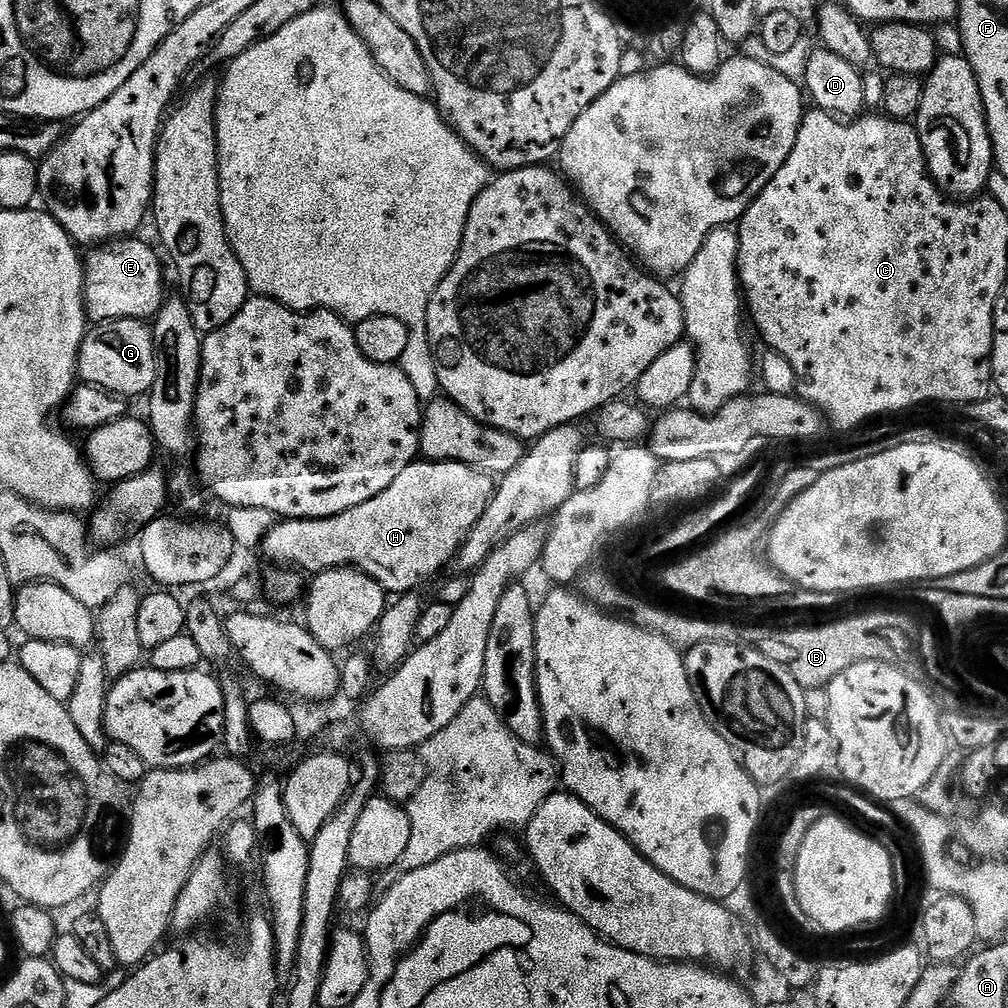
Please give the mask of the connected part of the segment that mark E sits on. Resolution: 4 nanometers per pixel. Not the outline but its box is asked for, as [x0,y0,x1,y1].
[84,238,166,322]

